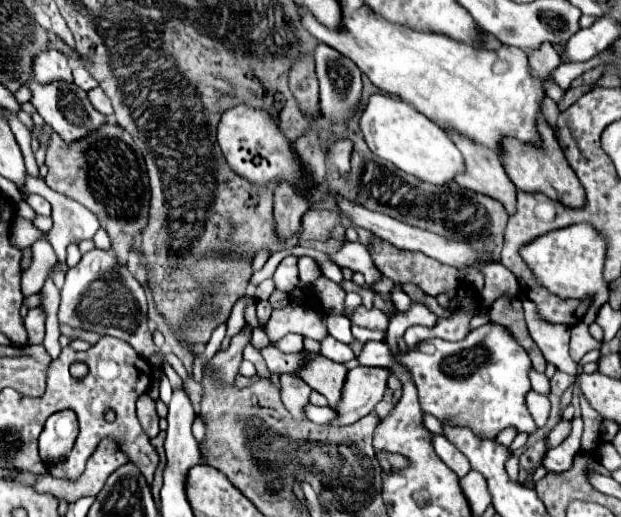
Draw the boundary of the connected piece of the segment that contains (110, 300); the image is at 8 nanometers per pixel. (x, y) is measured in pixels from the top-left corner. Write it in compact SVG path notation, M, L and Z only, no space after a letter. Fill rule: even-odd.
M91 249L81 257L81 261L75 267L67 271L65 285L61 289L59 321L75 329L81 327L85 331L93 331L99 335L125 339L143 359L149 359L151 355L159 355L161 367L169 377L171 385L173 387L183 385L175 369L165 361L163 351L153 343L151 331L147 327L147 297L143 285L129 273L129 269L123 263L119 263L119 259L111 251ZM79 305L81 305L81 315L79 315Z

